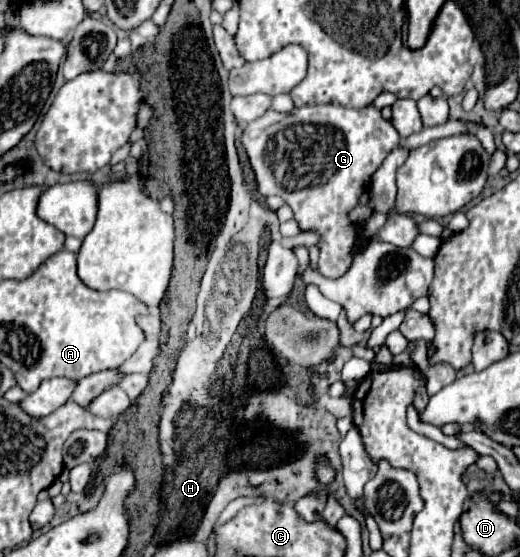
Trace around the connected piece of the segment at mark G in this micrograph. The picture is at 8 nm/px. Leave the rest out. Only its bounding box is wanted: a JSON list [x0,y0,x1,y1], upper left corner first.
[241,104,401,276]

